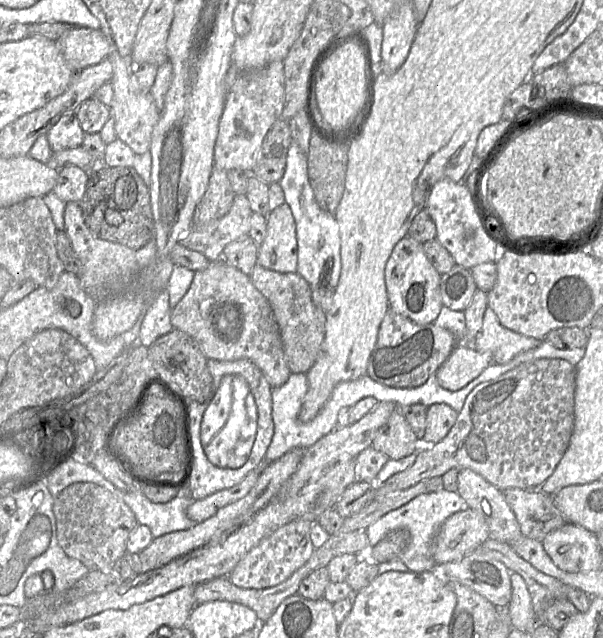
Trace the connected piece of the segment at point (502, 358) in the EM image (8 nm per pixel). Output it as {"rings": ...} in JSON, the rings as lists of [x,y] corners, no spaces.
{"rings":[[[487,307],[482,329],[472,342],[479,352],[490,354],[491,363],[505,364],[525,351],[538,347],[545,339],[535,339],[504,327],[496,313]]]}

